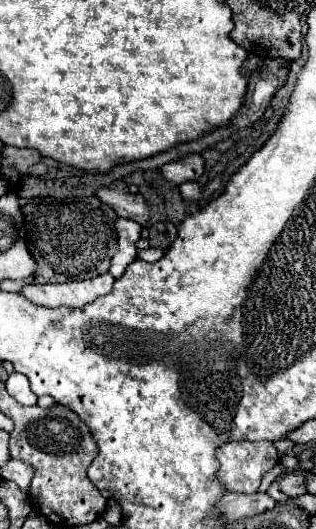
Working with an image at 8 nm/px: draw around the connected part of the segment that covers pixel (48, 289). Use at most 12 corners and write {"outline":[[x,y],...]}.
{"outline":[[114,277],[32,283],[24,297],[44,307],[84,307],[112,291]]}

